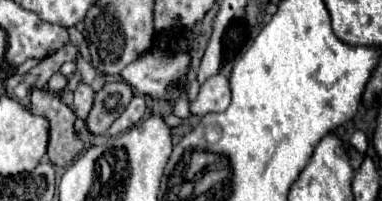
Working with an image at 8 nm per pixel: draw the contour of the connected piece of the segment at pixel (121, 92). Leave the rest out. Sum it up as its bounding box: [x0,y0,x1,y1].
[87,82,133,136]

